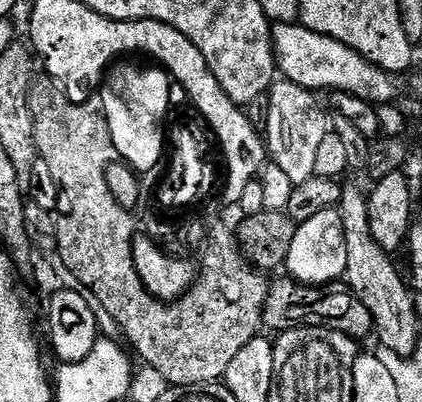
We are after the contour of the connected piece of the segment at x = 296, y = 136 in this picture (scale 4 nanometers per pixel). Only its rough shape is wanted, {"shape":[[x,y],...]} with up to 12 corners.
{"shape":[[277,80],[266,149],[293,186],[330,132],[317,94]]}

